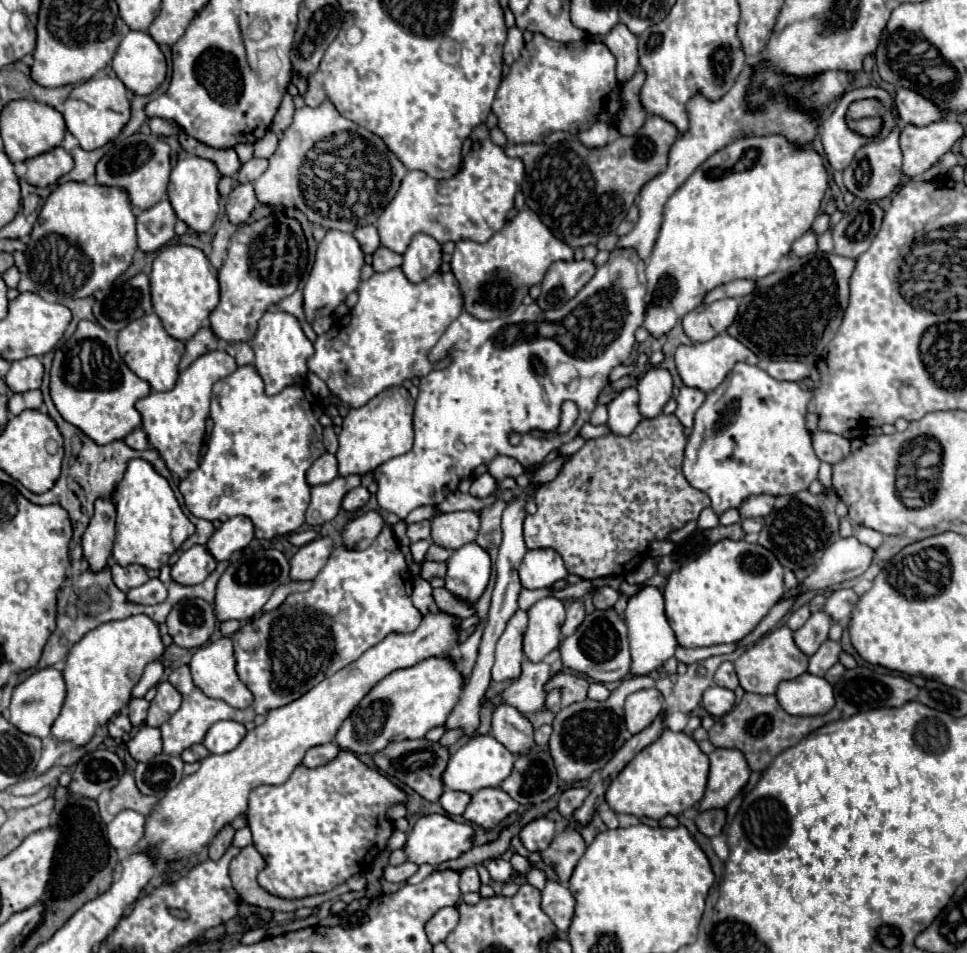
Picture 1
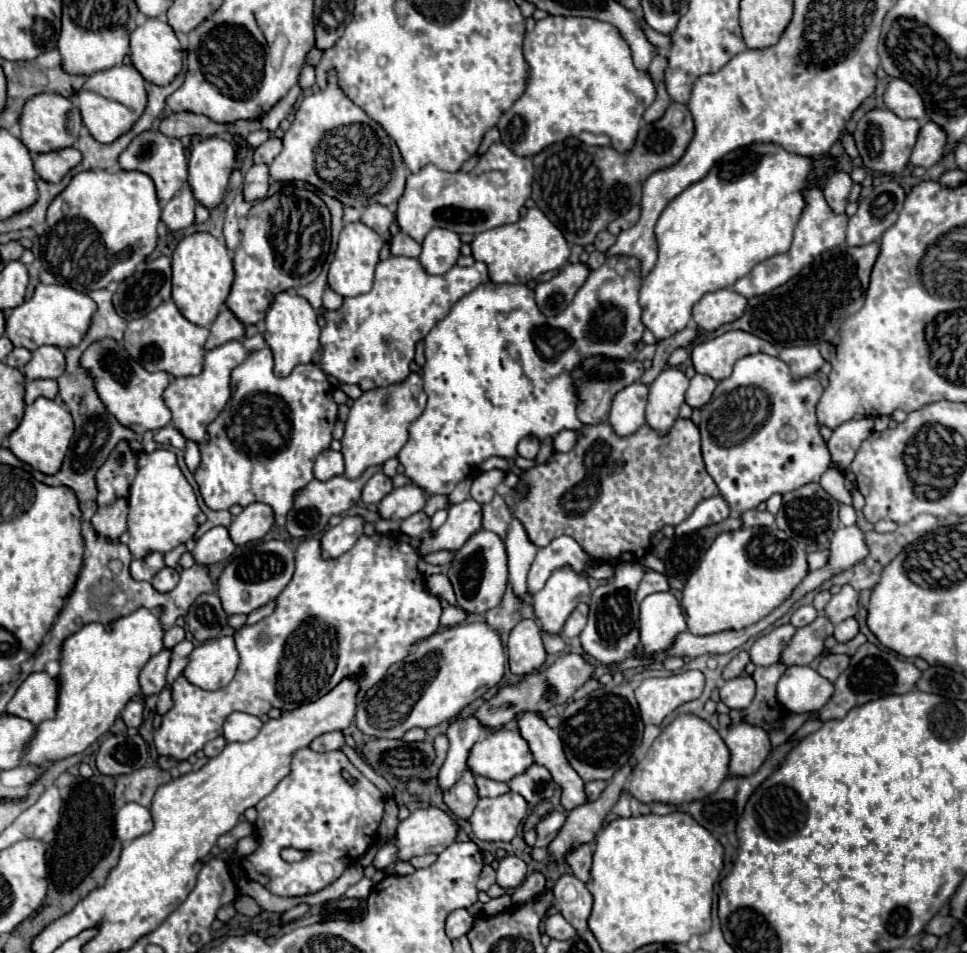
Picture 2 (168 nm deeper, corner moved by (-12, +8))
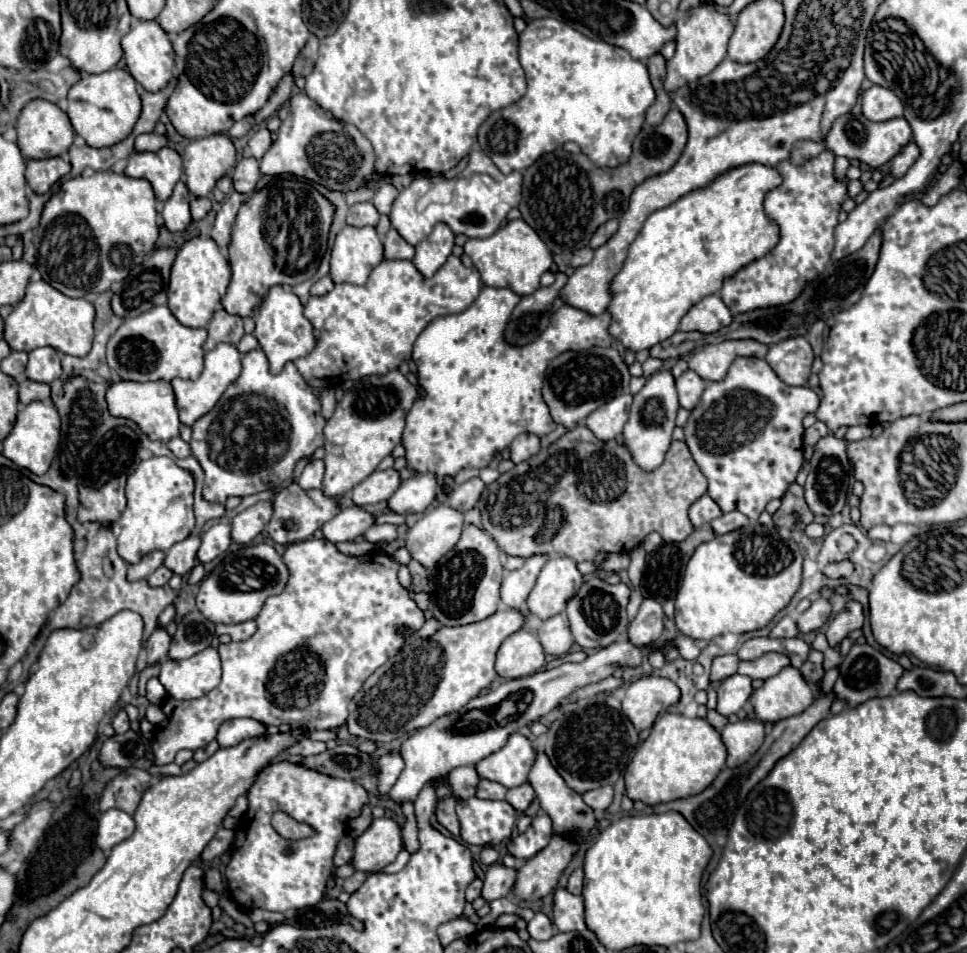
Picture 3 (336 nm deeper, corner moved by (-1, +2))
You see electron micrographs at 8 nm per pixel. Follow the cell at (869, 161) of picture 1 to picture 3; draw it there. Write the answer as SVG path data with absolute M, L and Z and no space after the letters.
M851 112L839 116L823 140L825 148L831 150L835 156L847 156L849 160L861 160L869 164L871 168L879 168L887 164L909 142L911 142L911 126L905 118L871 122L863 114L851 114Z

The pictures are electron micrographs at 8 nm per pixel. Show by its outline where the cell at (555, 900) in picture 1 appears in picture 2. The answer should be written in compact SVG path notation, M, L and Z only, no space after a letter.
M564 874L554 884L554 900L560 914L578 930L586 930L586 920L592 910L592 894L588 892L586 884L580 882L576 876Z

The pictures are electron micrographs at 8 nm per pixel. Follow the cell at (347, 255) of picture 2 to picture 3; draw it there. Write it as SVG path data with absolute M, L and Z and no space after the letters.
M345 226L335 238L331 254L333 282L365 284L371 270L383 260L383 244L373 226Z

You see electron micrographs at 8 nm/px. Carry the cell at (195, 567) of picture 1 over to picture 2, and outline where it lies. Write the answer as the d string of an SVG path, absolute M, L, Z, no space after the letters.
M216 526L212 530L208 530L194 546L192 556L196 560L196 564L218 564L224 562L232 552L236 550L236 546L232 544L228 530L224 526Z

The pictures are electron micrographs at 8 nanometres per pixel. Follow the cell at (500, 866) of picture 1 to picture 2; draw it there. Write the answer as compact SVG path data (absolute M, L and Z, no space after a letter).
M504 856L498 866L498 884L502 888L516 888L526 878L526 864L518 856Z

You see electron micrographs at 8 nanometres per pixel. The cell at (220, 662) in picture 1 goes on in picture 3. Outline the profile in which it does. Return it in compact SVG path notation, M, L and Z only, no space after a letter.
M205 648L185 660L165 660L159 682L175 700L201 698L221 680L221 660L215 648Z

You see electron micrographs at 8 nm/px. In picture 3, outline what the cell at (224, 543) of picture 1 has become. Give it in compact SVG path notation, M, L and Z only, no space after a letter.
M257 502L233 518L231 536L239 544L249 544L271 520L273 502Z

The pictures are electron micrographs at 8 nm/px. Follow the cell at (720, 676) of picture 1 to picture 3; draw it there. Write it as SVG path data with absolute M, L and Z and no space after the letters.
M735 654L717 656L713 660L713 666L711 666L711 682L719 682L719 680L725 680L727 676L735 674L737 672L737 662L739 662L739 658Z

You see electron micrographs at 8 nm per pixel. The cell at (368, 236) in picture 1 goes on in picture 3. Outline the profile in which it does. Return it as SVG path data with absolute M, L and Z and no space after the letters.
M359 202L349 208L347 214L347 224L351 226L377 226L379 222L379 212L371 202Z

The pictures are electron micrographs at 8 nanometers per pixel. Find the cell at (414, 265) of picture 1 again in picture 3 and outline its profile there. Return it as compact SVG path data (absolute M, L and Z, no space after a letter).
M439 222L435 224L433 232L415 246L413 264L421 274L425 274L425 278L431 278L445 264L447 256L451 256L451 250L455 246L453 240L455 234L451 232L451 228Z

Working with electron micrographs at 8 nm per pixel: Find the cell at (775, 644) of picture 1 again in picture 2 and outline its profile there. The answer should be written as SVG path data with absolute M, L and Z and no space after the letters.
M782 624L774 628L772 632L756 638L756 642L750 648L750 658L756 666L772 666L780 662L782 650L792 640L796 628L792 624Z

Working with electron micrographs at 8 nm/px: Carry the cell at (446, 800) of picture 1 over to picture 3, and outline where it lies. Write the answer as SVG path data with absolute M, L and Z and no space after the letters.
M481 780L481 786L477 788L477 796L485 800L505 800L507 788L493 780Z

